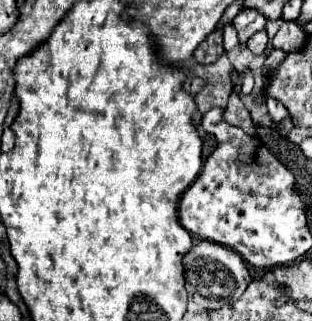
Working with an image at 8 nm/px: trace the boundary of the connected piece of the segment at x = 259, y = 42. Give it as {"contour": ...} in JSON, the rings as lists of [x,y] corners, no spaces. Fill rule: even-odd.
{"contour":[[[257,31],[249,41],[247,41],[247,49],[253,53],[253,55],[263,55],[265,49],[269,47],[269,37],[267,37],[267,31]]]}

